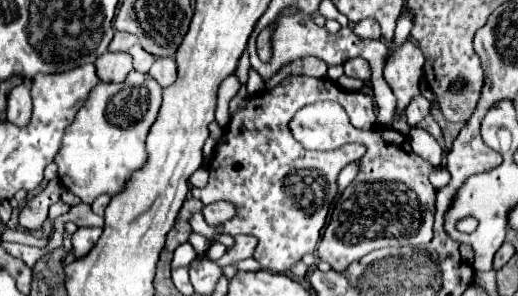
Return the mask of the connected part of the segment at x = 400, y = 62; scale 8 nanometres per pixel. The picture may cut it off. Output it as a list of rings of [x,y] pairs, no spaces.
[[[404,42],[384,68],[384,78],[396,96],[396,112],[392,124],[400,122],[406,114],[406,106],[412,98],[420,96],[420,78],[422,78],[424,56],[418,46]]]

